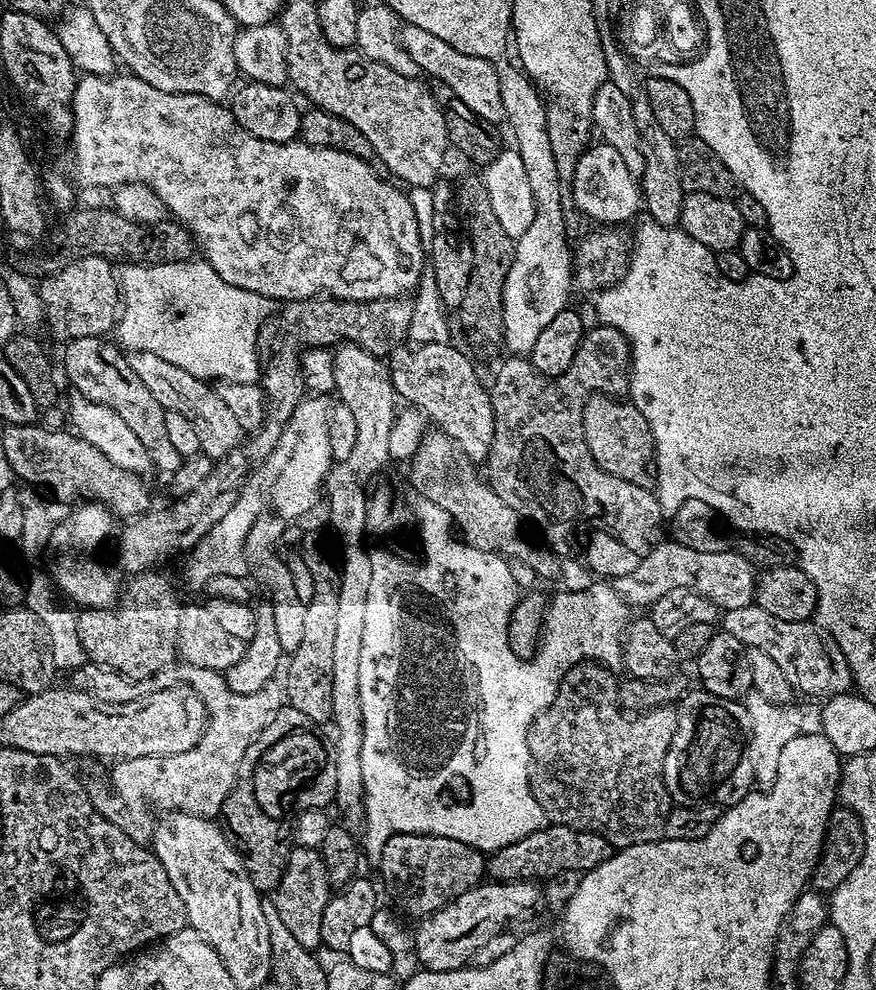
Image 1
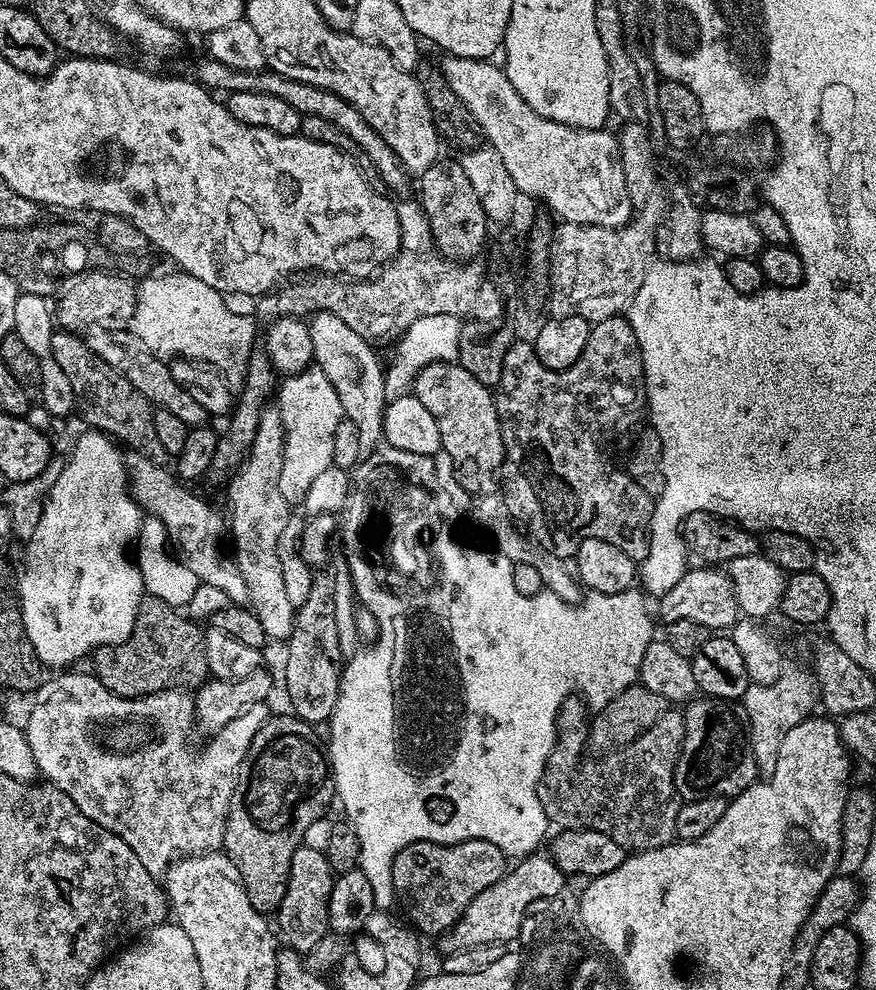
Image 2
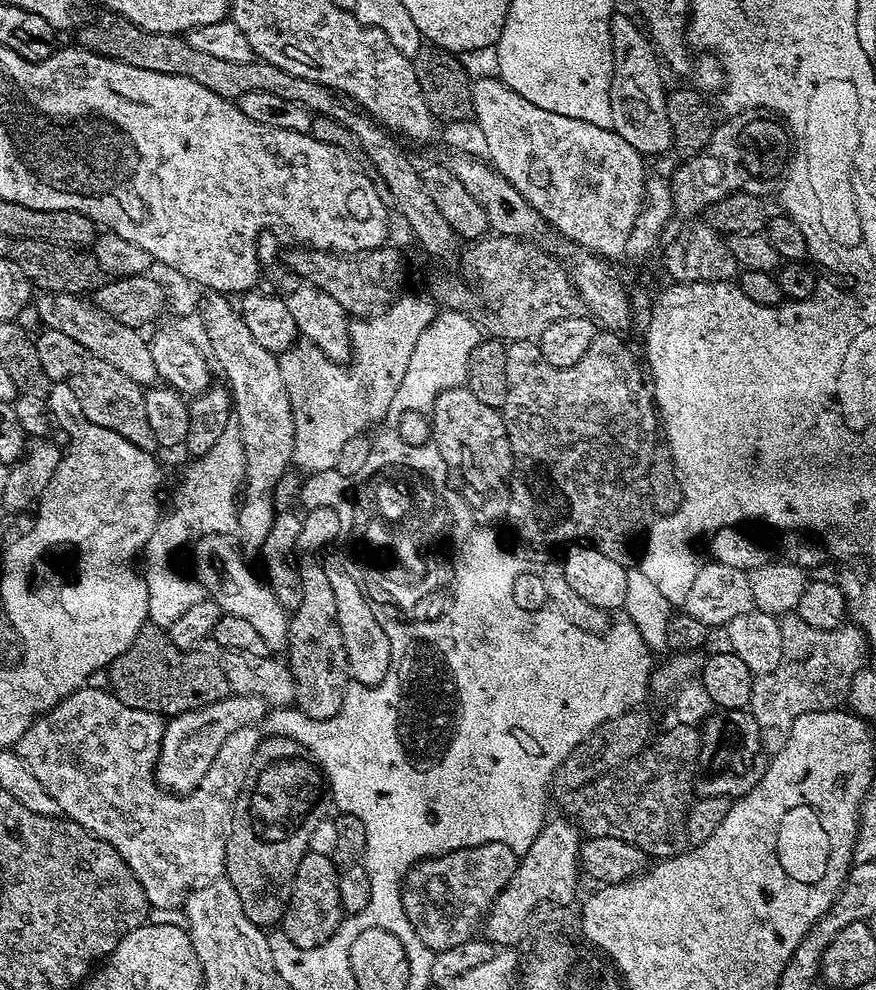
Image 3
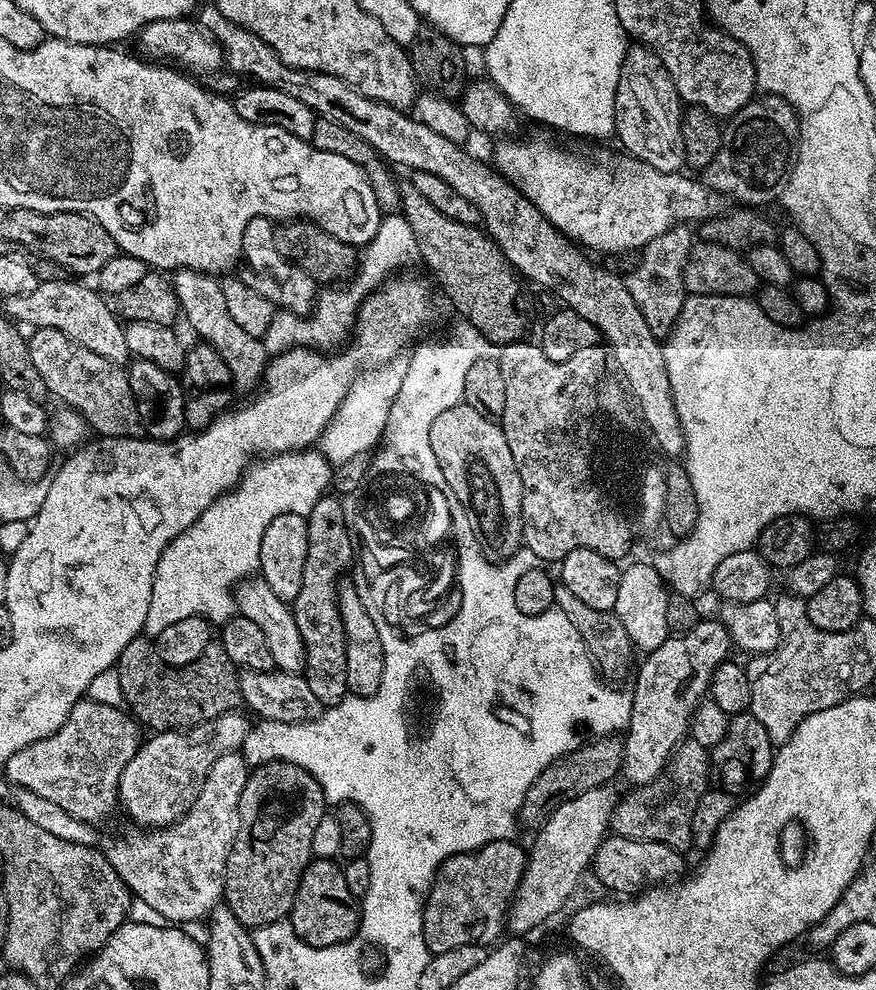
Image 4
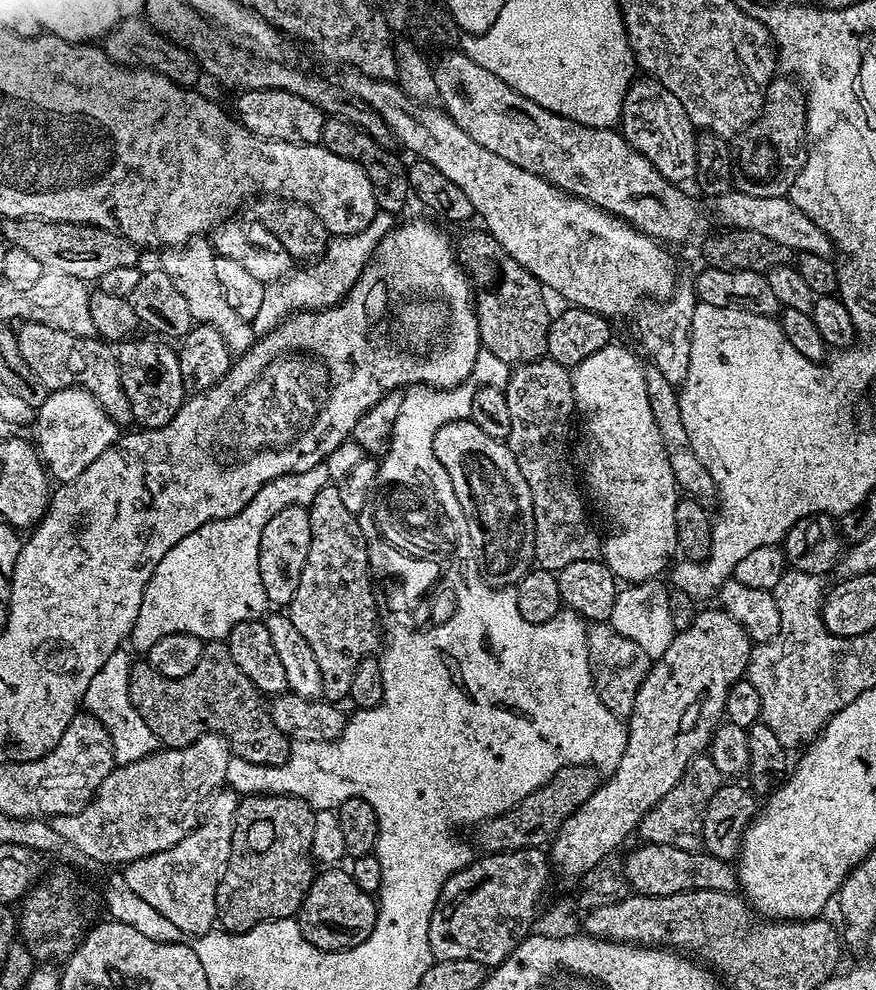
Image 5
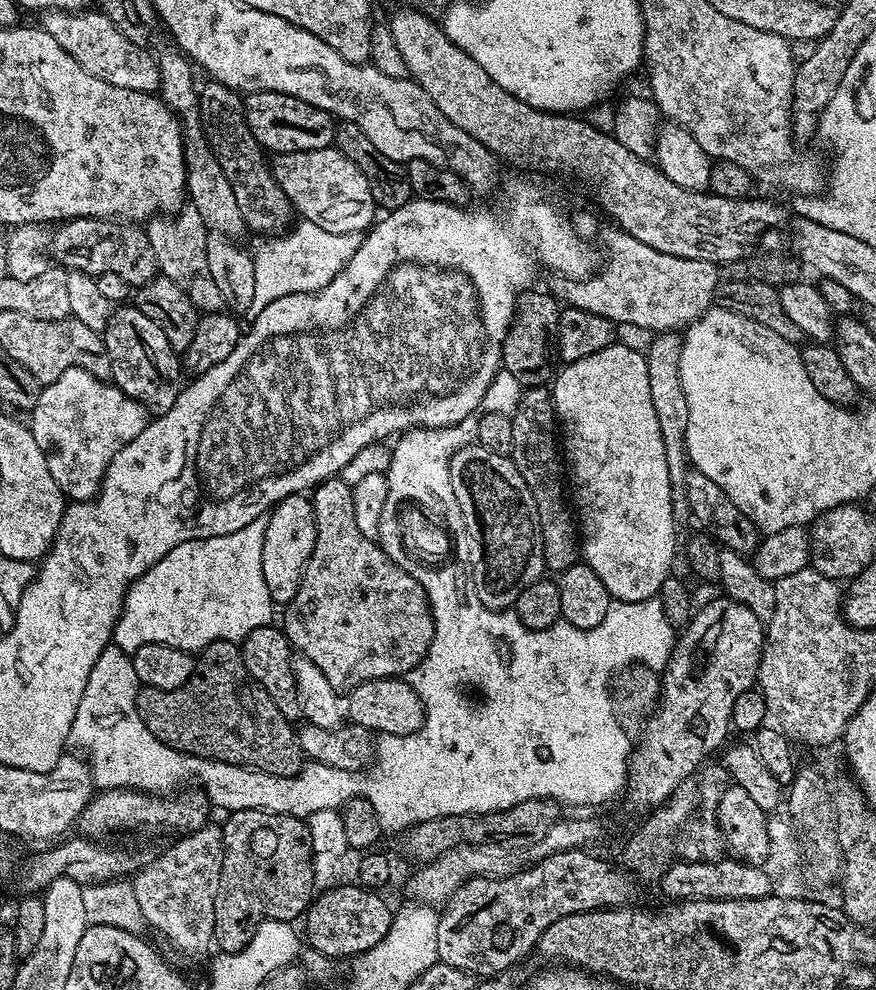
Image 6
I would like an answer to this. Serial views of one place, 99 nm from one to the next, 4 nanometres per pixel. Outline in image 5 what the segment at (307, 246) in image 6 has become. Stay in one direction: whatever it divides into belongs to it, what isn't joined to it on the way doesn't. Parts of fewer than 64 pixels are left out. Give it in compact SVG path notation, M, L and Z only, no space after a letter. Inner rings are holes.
M377 211L376 217L362 231L349 236L336 236L329 239L328 247L319 258L305 263L288 273L275 284L264 289L262 306L252 320L252 329L257 338L273 332L281 320L301 310L319 310L339 304L364 273L364 267L372 261L376 247L388 237L394 227L394 216L390 212ZM300 268L300 269L299 269Z

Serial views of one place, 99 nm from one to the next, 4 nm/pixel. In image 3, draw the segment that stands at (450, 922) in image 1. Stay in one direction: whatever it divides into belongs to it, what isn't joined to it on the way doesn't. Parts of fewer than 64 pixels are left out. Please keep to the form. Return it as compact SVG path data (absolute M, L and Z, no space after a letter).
M571 819L552 820L532 837L532 845L519 857L514 878L494 898L482 925L483 935L497 946L517 944L528 929L530 914L544 902L567 902L574 898L575 880L580 866L582 833Z

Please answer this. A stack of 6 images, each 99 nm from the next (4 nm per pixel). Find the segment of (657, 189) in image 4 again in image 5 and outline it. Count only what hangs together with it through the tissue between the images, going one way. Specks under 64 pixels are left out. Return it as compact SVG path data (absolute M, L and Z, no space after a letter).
M735 190L727 192L725 196L715 197L716 216L726 228L730 230L754 230L758 234L766 234L774 242L786 246L793 254L820 254L831 257L834 245L829 236L814 222L814 218L806 218L798 206L787 196L778 198L754 198L745 192Z

